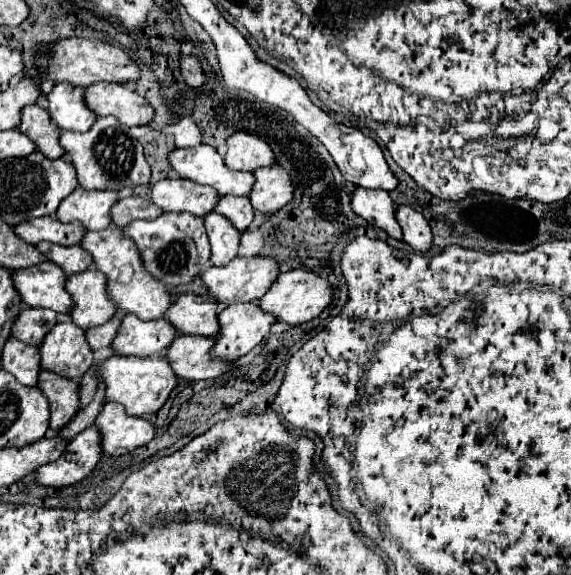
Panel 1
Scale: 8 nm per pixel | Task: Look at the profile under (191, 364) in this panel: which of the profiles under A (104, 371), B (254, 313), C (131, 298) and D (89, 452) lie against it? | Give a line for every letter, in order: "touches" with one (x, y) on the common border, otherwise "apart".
A: touches (170, 367)
B: touches (216, 357)
C: apart
D: apart

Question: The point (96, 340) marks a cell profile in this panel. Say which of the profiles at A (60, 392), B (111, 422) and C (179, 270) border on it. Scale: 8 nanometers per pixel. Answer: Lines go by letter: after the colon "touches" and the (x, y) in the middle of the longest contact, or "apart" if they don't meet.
A: apart
B: apart
C: apart

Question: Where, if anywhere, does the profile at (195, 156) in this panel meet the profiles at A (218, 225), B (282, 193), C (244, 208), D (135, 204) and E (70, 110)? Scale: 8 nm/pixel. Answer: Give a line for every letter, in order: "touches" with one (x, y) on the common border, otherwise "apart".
A: apart
B: touches (253, 183)
C: touches (233, 195)
D: apart
E: apart

